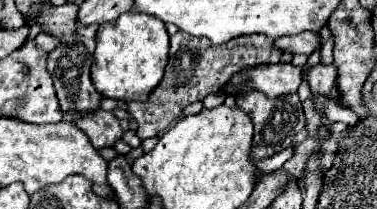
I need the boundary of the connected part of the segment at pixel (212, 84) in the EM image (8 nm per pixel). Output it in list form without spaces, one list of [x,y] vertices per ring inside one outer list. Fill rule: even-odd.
[[[178,31],[176,35],[170,37],[170,59],[160,85],[148,95],[146,103],[144,101],[126,103],[126,111],[138,123],[136,135],[140,139],[162,135],[166,129],[170,129],[176,123],[176,119],[182,117],[182,109],[186,105],[194,101],[202,101],[210,93],[222,91],[228,79],[240,69],[254,67],[260,63],[276,63],[280,61],[280,57],[282,51],[274,49],[272,39],[266,35],[242,35],[220,47],[212,47],[212,43],[208,43],[208,39],[204,37],[190,37]],[[242,41],[248,41],[248,45]]]

